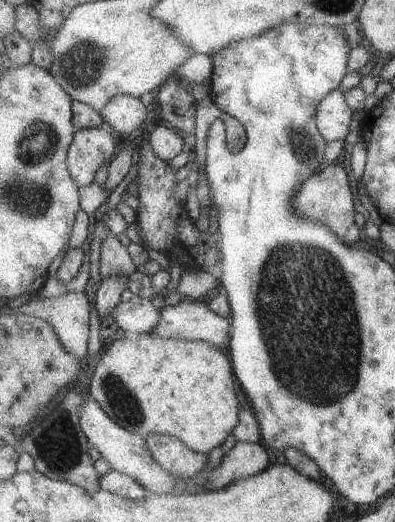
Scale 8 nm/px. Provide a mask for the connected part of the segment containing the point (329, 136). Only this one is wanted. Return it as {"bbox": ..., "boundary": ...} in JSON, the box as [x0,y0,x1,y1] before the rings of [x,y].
{"bbox":[317,89,353,142],"boundary":[[[339,89],[334,90],[317,107],[317,129],[327,142],[348,142],[348,138],[352,136],[353,112],[344,93]]]}

